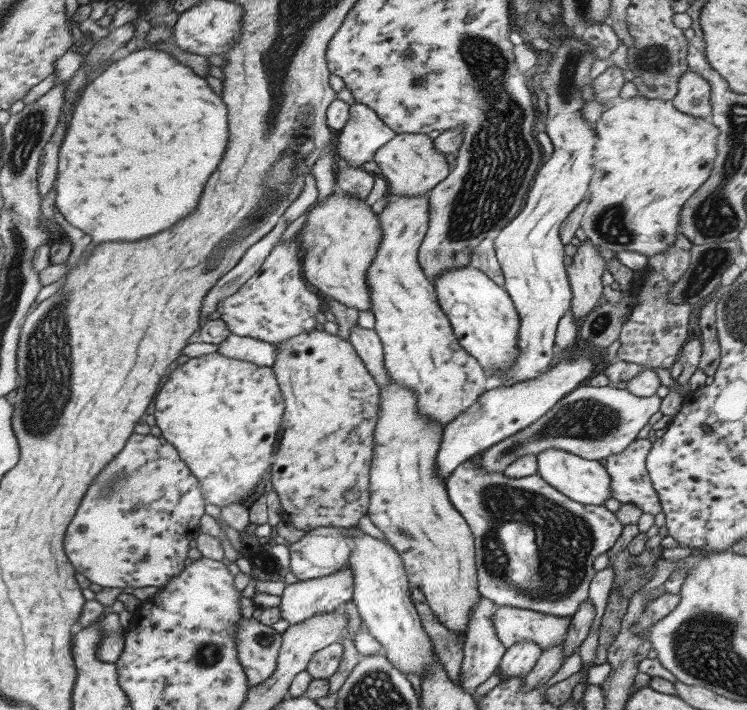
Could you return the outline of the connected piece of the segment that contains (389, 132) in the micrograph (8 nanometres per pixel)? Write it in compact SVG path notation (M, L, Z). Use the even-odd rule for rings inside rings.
M355 102L349 113L350 118L335 141L337 154L350 162L350 167L361 168L362 164L373 160L378 148L397 134L365 104Z

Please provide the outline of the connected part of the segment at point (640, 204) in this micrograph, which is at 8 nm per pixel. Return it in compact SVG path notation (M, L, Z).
M646 97L618 98L600 115L600 118L592 124L592 127L597 134L593 158L594 174L587 190L589 195L588 206L581 218L579 228L584 230L586 237L596 247L600 246L604 250L612 250L616 254L622 251L633 251L646 256L648 259L652 258L652 256L658 256L658 254L666 254L676 242L676 236L678 236L680 229L680 211L683 209L684 203L708 180L712 172L713 164L717 157L718 127L714 126L710 119L696 118L680 112L671 100L664 101Z

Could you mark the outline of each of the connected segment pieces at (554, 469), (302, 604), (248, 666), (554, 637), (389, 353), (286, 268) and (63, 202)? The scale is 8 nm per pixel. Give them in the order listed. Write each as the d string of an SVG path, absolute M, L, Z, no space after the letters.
M547 448L537 454L537 473L550 486L565 494L574 502L588 506L604 506L611 497L611 480L604 461L580 458L575 454L557 448Z
M348 565L348 569L344 571L334 572L320 578L300 580L291 585L285 585L284 592L280 596L281 601L279 604L281 618L284 618L289 626L292 626L293 624L304 622L317 614L337 611L353 597L353 584L353 574Z
M242 617L235 632L237 657L250 687L265 683L276 670L281 634L259 620Z
M496 605L494 628L508 649L517 642L531 640L544 650L567 639L571 616L552 616L533 610Z
M427 193L405 197L387 194L385 209L378 215L382 242L367 271L370 287L371 312L375 316L375 331L383 344L384 365L387 374L399 385L417 394L419 411L444 428L454 417L464 412L486 390L487 373L478 360L460 346L449 318L444 314L436 297L433 282L418 264L419 247L428 231L429 196Z
M300 234L284 244L278 243L260 271L236 294L220 302L217 311L231 333L274 344L316 329L316 314L320 310L322 298L308 291L300 246Z
M145 48L131 52L126 58L114 62L108 66L98 78L94 78L82 92L78 104L74 106L72 120L66 130L64 144L60 146L60 162L58 162L58 178L56 178L56 206L60 214L78 230L92 236L92 242L126 242L126 240L142 240L148 236L154 236L166 228L170 228L174 222L182 220L188 212L192 212L198 204L200 192L210 178L210 174L220 164L224 150L228 144L228 120L226 120L226 106L218 94L210 90L204 78L196 76L188 66L178 64L170 54L156 49Z

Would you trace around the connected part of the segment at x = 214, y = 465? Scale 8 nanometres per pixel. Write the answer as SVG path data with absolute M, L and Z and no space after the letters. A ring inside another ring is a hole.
M216 351L190 358L182 366L174 365L166 377L155 396L157 426L198 479L205 502L220 508L234 503L249 504L262 493L262 478L271 466L272 454L283 430L281 422L285 406L272 368L226 358Z

